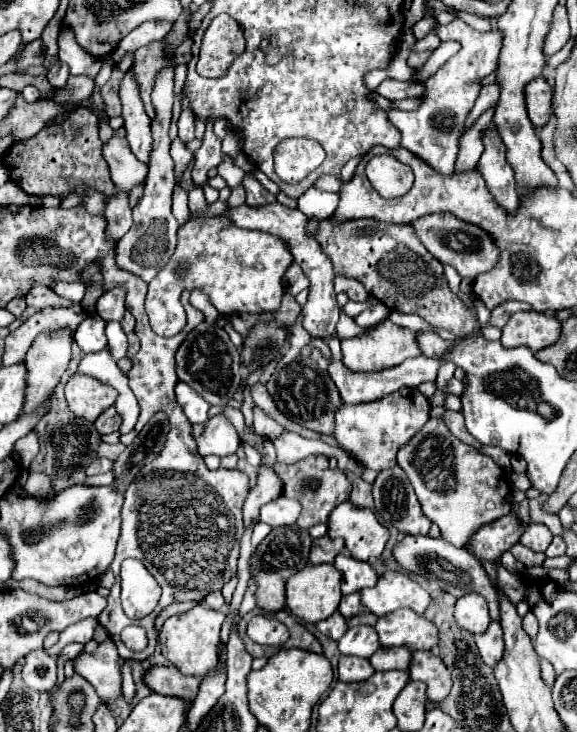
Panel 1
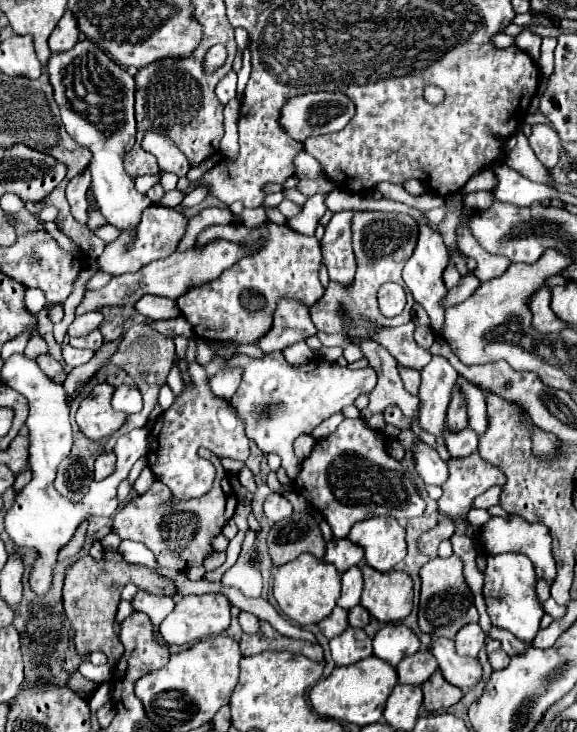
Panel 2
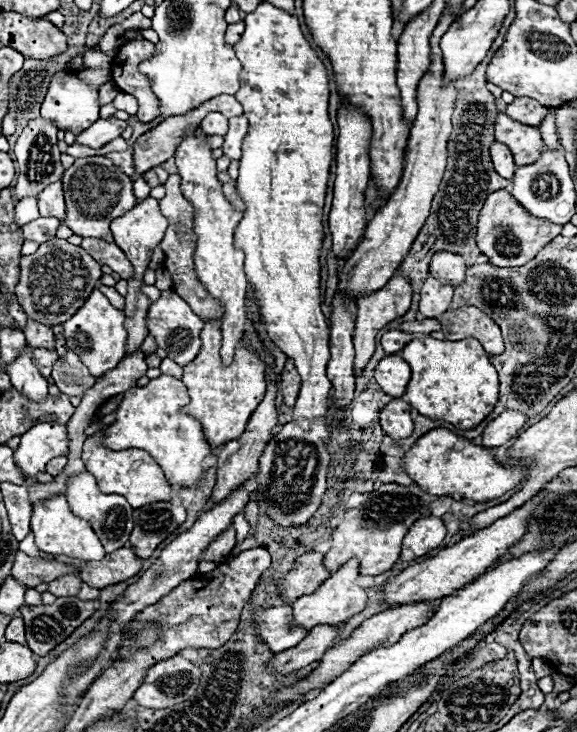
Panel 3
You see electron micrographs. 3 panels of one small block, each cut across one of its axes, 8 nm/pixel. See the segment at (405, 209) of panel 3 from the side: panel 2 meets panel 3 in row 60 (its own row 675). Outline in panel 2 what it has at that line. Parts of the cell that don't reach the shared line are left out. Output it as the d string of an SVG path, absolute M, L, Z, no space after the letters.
M436 670L422 684L422 690L424 690L424 708L428 712L440 712L444 708L450 708L464 696L464 692L458 686L452 686L442 678L440 670Z

